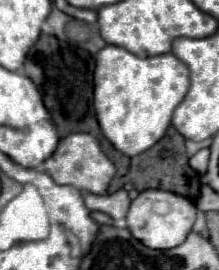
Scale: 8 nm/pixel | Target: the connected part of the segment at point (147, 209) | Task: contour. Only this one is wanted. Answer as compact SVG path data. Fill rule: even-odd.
M143 191L139 197L131 203L131 209L127 213L127 227L145 247L149 249L173 249L185 241L187 233L191 231L195 223L195 205L171 191Z

